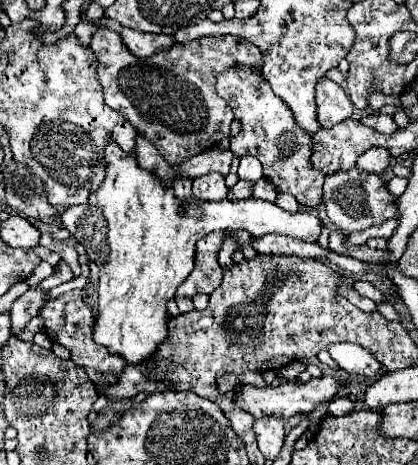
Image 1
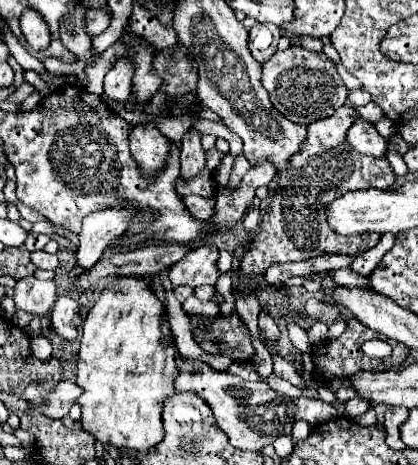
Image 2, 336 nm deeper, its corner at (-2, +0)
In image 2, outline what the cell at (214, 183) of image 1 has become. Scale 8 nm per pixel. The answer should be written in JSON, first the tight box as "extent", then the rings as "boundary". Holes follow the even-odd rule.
{"extent":[183,195,215,219],"boundary":[[[187,195],[183,197],[185,207],[191,211],[193,217],[197,219],[209,219],[215,213],[215,197],[197,197],[197,195]]]}

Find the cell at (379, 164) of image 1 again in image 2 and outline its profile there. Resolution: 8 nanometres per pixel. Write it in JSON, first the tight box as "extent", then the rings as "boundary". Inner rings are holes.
{"extent":[347,121,387,157],"boundary":[[[355,121],[355,125],[347,133],[347,141],[361,155],[383,157],[387,151],[387,141],[377,133],[375,125],[369,121]]]}

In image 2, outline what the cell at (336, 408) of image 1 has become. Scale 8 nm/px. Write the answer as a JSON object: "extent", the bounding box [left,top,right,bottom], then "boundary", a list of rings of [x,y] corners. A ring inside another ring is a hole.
{"extent":[345,397,369,419],"boundary":[[[359,397],[349,399],[349,401],[345,403],[345,417],[357,419],[357,417],[363,415],[367,409],[369,409],[369,403],[367,403],[367,401],[363,401],[363,399],[359,399]]]}

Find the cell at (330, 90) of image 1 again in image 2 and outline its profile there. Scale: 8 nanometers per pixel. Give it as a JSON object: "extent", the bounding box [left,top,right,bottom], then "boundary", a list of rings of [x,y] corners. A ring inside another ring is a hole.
{"extent":[263,47,347,125],"boundary":[[[303,47],[277,51],[267,63],[263,63],[263,87],[269,91],[271,103],[279,113],[301,125],[331,117],[347,99],[347,89],[335,63],[325,57],[325,53],[313,53]]]}

